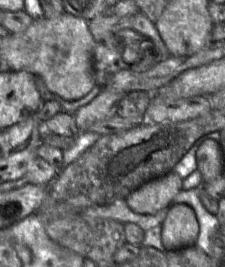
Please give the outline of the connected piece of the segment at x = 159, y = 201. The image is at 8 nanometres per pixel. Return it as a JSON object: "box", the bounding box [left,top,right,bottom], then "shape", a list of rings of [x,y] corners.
{"box":[126,171,183,215],"shape":[[[174,171],[153,179],[133,191],[126,199],[135,213],[155,215],[169,205],[182,190],[183,179]]]}

